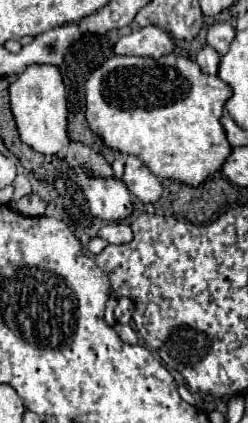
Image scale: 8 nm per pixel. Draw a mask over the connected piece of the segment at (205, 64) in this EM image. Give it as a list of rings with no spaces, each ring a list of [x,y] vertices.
[[[205,46],[205,48],[197,54],[197,64],[201,66],[201,70],[203,70],[205,74],[217,74],[219,54],[217,54],[211,46]]]

